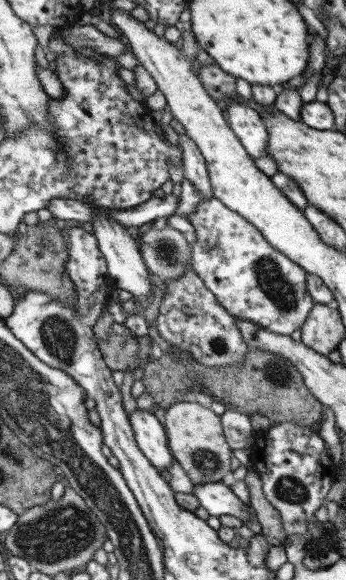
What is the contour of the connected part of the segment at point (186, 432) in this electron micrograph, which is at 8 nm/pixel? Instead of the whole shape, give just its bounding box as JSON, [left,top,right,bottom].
[162,402,231,484]

